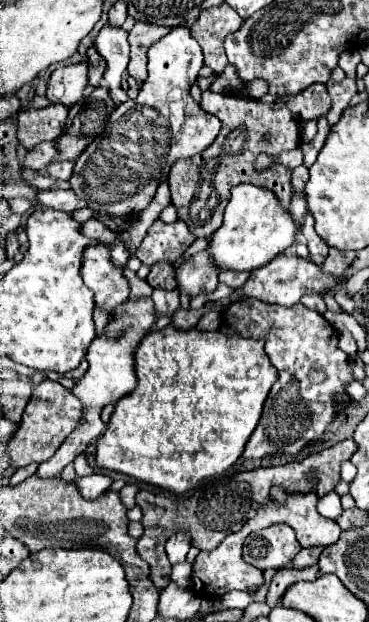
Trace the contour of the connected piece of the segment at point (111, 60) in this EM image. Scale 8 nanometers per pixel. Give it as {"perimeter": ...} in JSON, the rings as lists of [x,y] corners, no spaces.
{"perimeter":[[[104,25],[102,31],[96,37],[98,53],[106,59],[106,73],[104,73],[104,85],[110,89],[110,97],[116,103],[128,101],[128,95],[122,91],[120,81],[126,73],[128,65],[128,31],[122,27]]]}

